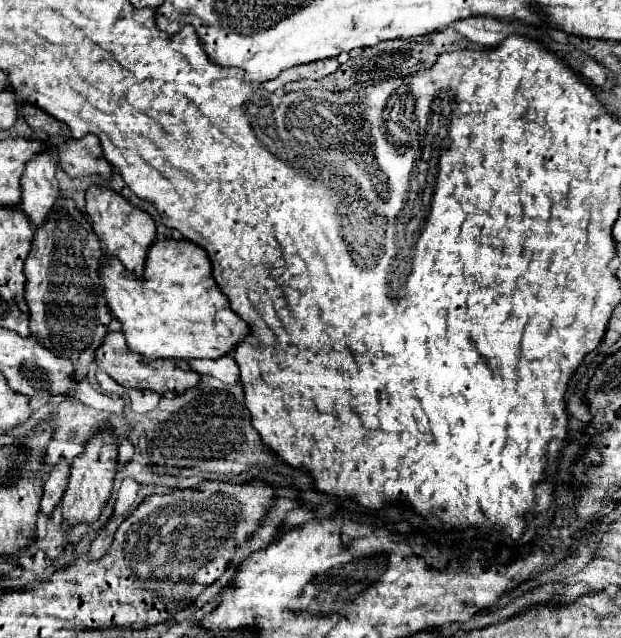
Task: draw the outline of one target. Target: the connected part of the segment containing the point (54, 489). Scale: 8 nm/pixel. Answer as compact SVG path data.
M61 457L51 469L49 469L49 475L47 475L47 481L45 481L45 493L43 493L43 499L41 499L41 513L45 515L51 515L53 513L53 507L55 503L63 497L65 493L65 487L67 487L67 479L69 479L69 459Z

